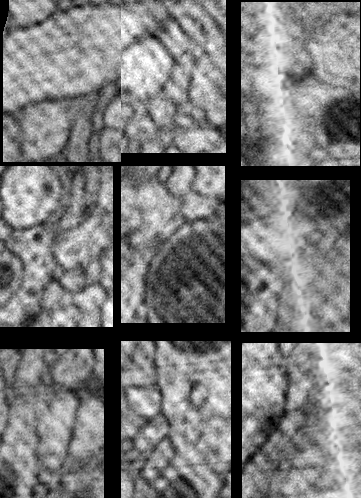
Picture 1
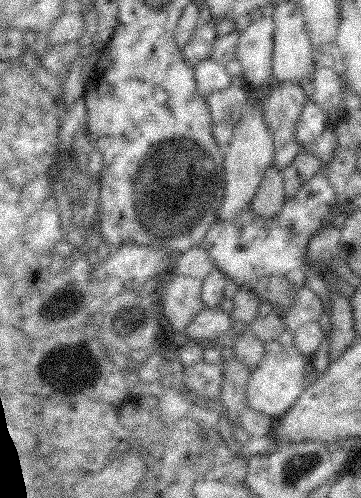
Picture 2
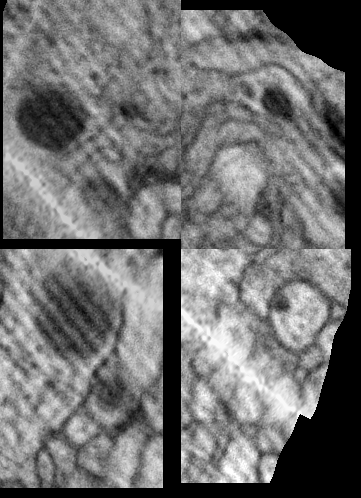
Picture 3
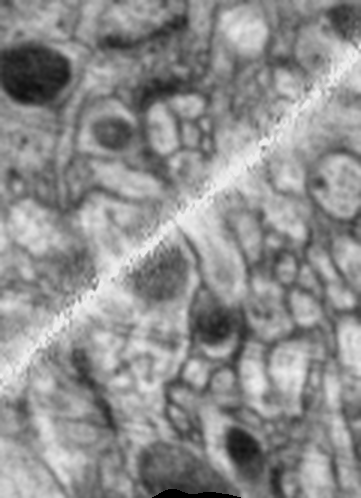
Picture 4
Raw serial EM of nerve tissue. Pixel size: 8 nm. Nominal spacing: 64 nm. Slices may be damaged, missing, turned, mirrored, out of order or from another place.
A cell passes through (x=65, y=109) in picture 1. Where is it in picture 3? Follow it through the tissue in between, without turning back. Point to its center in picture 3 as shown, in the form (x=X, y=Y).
(x=334, y=265)

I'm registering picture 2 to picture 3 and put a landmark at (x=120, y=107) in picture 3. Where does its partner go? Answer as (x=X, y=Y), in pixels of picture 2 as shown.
(x=134, y=400)

